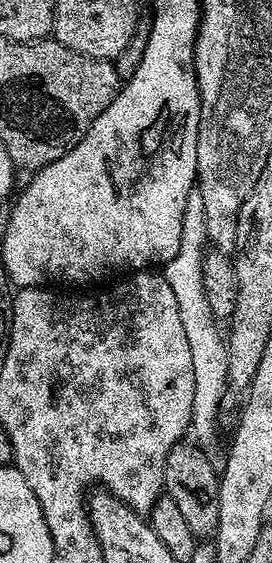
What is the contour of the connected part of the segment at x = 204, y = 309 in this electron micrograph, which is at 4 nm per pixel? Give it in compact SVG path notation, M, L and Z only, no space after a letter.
M193 189L186 201L186 213L182 213L182 241L178 245L178 253L169 263L163 264L162 274L170 281L170 289L174 289L174 297L178 300L178 314L182 316L182 329L186 332L186 342L190 345L190 358L194 365L194 409L192 410L191 434L201 444L208 442L216 435L216 418L220 415L220 402L224 399L224 391L228 387L228 348L225 336L220 335L218 320L212 315L210 301L206 301L206 289L202 285L202 261L208 242L206 233L206 209L202 209L202 193Z

